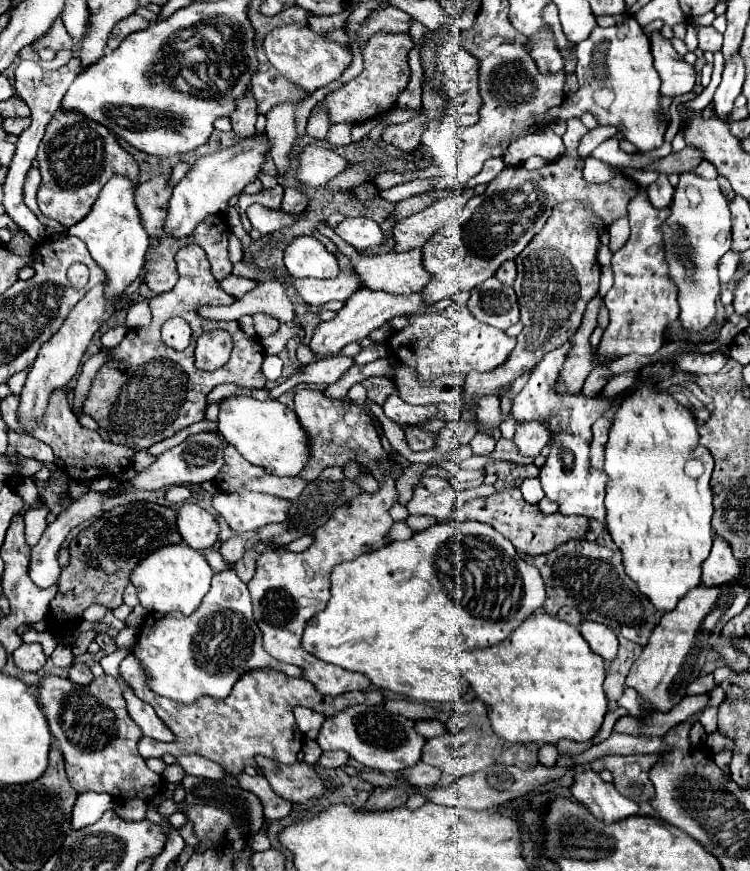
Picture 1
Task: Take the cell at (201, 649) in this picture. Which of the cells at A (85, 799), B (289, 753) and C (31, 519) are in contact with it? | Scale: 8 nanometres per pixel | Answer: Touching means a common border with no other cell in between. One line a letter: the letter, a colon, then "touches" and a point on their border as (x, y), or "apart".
A: apart
B: touches (204, 697)
C: apart

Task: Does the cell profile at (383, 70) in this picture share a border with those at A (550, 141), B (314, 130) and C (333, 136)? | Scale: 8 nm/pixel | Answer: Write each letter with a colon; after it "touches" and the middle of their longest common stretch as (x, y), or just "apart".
A: apart
B: touches (325, 115)
C: touches (343, 122)

